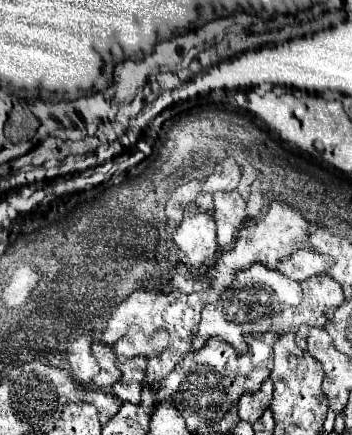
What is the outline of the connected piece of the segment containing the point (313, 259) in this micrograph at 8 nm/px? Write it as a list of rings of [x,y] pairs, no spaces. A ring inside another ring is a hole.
[[[299,248],[285,260],[277,262],[275,270],[293,280],[307,280],[315,274],[323,274],[331,264],[333,264],[333,260],[329,256]]]

